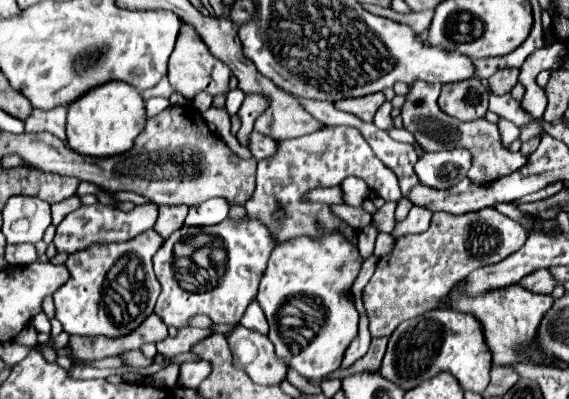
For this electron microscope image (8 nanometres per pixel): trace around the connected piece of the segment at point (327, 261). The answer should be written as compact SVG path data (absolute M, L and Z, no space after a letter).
M325 234L319 240L295 238L271 252L257 300L271 326L269 338L275 354L307 380L321 380L337 370L347 346L357 336L359 314L349 302L347 290L359 270L359 250L343 234Z

